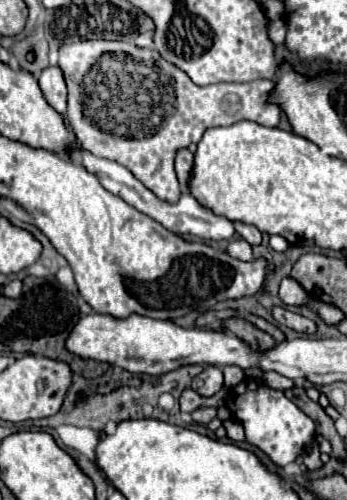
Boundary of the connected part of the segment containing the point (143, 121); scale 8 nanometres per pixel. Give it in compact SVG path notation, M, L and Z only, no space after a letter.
M67 39L59 49L59 67L69 89L67 119L83 149L97 157L121 163L147 189L169 203L175 203L181 197L179 181L173 171L173 155L179 147L199 143L209 127L233 125L237 121L255 121L265 127L277 127L281 117L281 109L267 103L267 91L273 87L271 81L259 79L251 83L213 83L199 87L179 67L161 59L157 51L149 49L143 53L143 49L127 41L99 39L69 43Z

